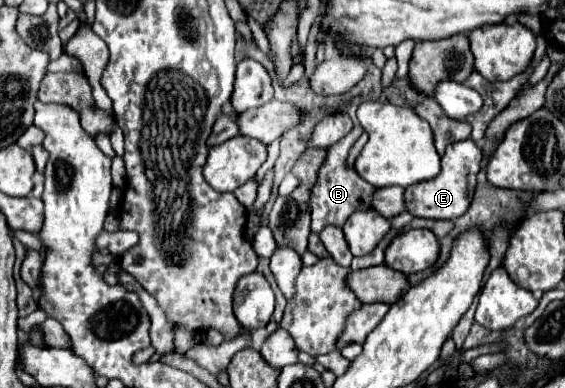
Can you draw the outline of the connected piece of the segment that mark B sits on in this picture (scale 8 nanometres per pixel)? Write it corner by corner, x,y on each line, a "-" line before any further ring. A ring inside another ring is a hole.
355,125
353,131
349,135
345,135
339,143
333,143
327,149
327,157
319,169
319,177
317,183
311,191
311,231
319,233
325,225
337,225
343,227
345,219
355,211
355,209
371,209
371,193
375,191
375,187
371,187
369,183
365,183
355,169
347,169
345,161
347,161
347,153
353,147
353,143
359,139
359,135
363,133
361,125

